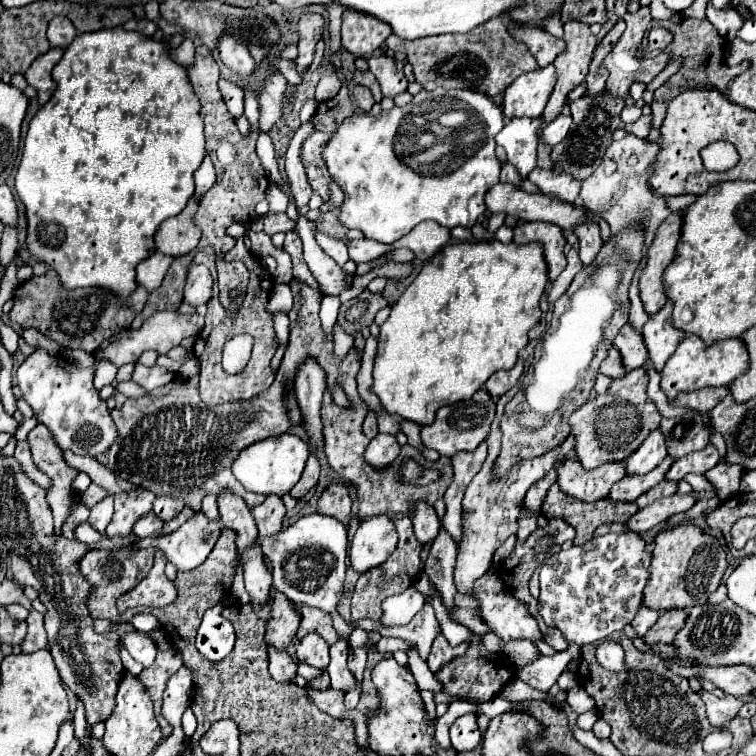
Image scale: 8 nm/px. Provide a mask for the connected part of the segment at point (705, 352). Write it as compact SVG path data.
M686 335L680 341L676 353L668 359L666 367L662 369L660 387L664 389L668 399L674 399L680 391L728 385L732 383L732 379L736 379L736 375L744 375L744 371L748 371L748 353L744 353L740 337L724 339L720 343L714 343L712 347L704 347L702 339L696 339L696 335Z

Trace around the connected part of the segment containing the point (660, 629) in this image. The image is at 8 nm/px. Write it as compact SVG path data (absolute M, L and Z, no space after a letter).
M674 609L674 611L664 611L656 625L644 635L644 643L672 643L676 637L676 631L684 627L684 619L688 619L688 609Z

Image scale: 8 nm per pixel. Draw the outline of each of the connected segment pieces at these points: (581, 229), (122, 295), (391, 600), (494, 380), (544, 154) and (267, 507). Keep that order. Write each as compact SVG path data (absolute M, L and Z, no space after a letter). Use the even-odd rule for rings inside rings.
M592 219L592 223L578 223L574 229L574 235L580 241L580 259L584 265L590 265L598 253L598 249L602 247L602 237L600 237L600 229L596 225L596 221Z
M102 29L102 31L78 35L64 51L60 63L52 69L52 77L58 83L58 87L52 99L44 107L40 107L40 111L30 121L26 141L24 141L22 161L18 165L18 173L14 179L14 189L26 209L26 223L28 223L26 245L34 257L44 261L48 269L56 271L64 289L104 287L110 289L118 299L126 299L138 287L136 281L138 263L142 263L144 259L148 259L158 251L154 235L160 223L168 217L178 215L194 195L192 173L200 167L204 159L204 123L200 119L200 103L192 93L184 67L174 63L168 57L166 45L154 39L146 39L138 33L128 33L124 29Z
M408 587L400 595L392 595L384 599L382 603L382 617L380 623L384 627L394 627L394 625L406 625L412 621L412 617L422 609L424 597L418 593L414 587Z
M518 359L518 363L512 369L508 369L508 371L496 371L486 381L484 389L490 391L492 397L500 397L500 395L504 395L508 389L512 389L518 383L522 371L524 371L524 359Z
M540 141L540 145L538 145L538 167L542 167L542 169L552 169L550 151L552 151L552 147L548 147L548 145L544 145L544 143Z
M268 495L262 505L254 507L252 515L256 519L260 535L262 537L278 535L278 531L282 529L284 513L286 513L286 509L284 509L284 505L282 505L282 501L280 501L278 495Z

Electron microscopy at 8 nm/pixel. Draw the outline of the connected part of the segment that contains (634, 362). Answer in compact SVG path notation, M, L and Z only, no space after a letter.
M626 323L620 329L618 337L614 339L614 347L620 349L622 359L624 359L624 367L628 371L632 371L636 367L642 367L648 361L648 349L644 347L642 333L636 331L630 323Z

